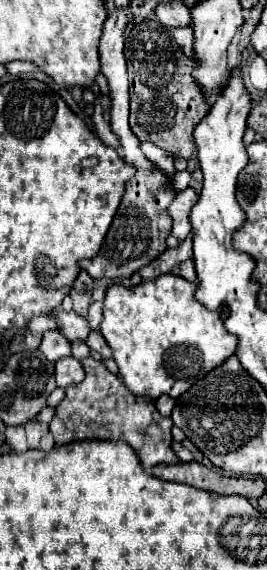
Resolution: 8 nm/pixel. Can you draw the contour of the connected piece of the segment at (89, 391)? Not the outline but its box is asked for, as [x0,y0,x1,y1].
[50,358,178,470]

